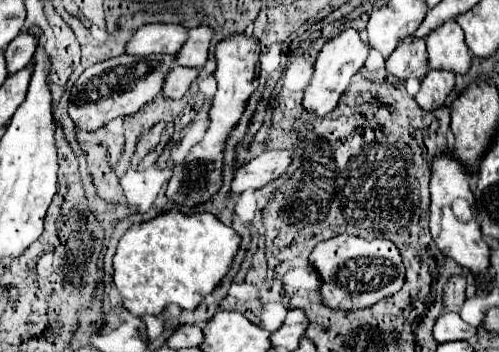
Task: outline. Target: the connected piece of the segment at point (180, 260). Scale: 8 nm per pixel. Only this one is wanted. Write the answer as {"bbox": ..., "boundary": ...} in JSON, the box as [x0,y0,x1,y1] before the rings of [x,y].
{"bbox":[113,211,241,315],"boundary":[[[167,211],[147,223],[133,225],[119,241],[113,265],[115,265],[115,287],[123,297],[123,307],[135,315],[157,315],[167,305],[179,305],[181,309],[193,311],[205,299],[205,295],[213,293],[213,289],[221,283],[221,279],[229,273],[233,265],[233,257],[239,249],[241,237],[237,231],[221,223],[213,213],[195,213],[183,215],[181,211]]]}

